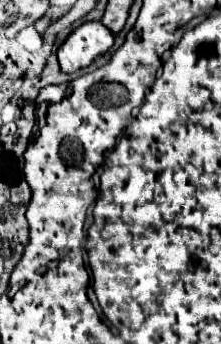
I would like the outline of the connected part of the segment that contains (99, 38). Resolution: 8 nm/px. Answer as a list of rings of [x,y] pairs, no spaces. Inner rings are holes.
[[[89,21],[77,27],[69,39],[59,47],[57,59],[63,73],[75,73],[77,69],[89,67],[99,55],[107,53],[115,37],[99,21]]]

